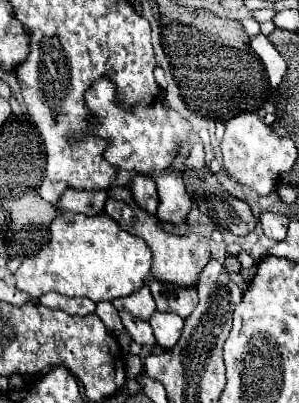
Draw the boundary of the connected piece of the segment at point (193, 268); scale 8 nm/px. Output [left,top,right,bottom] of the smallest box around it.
[105,185,211,287]

